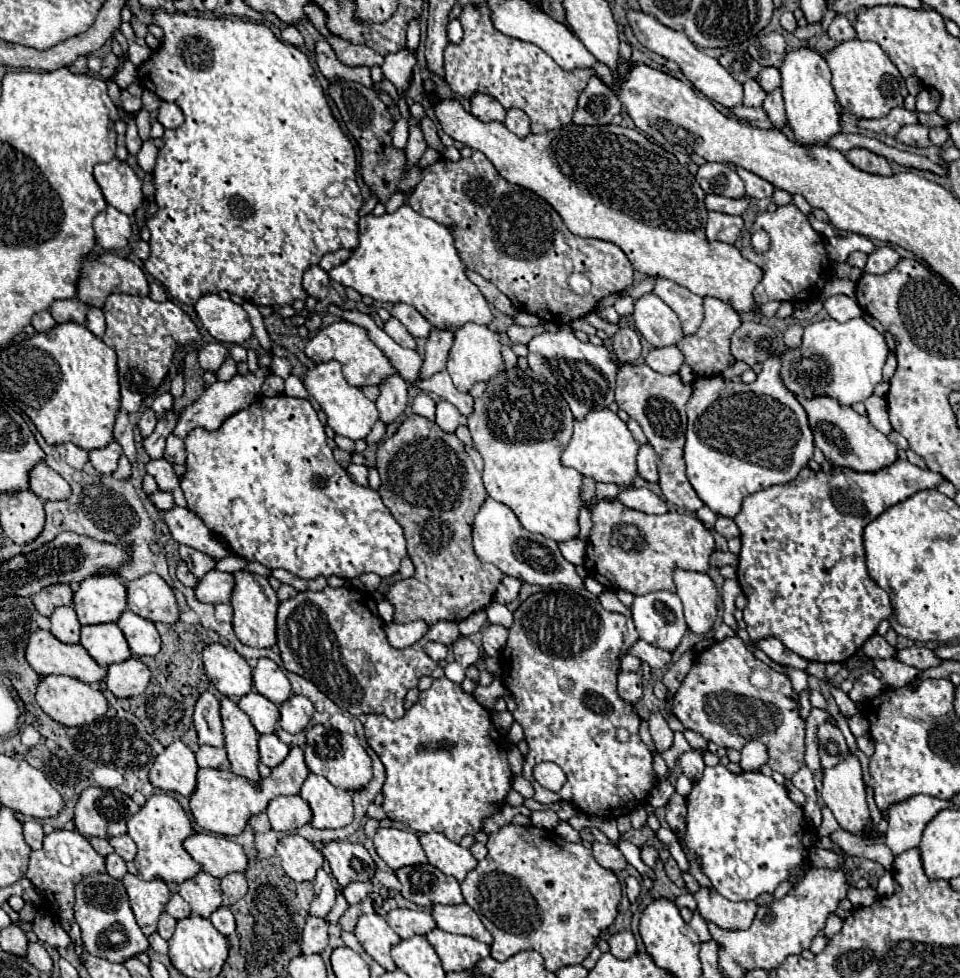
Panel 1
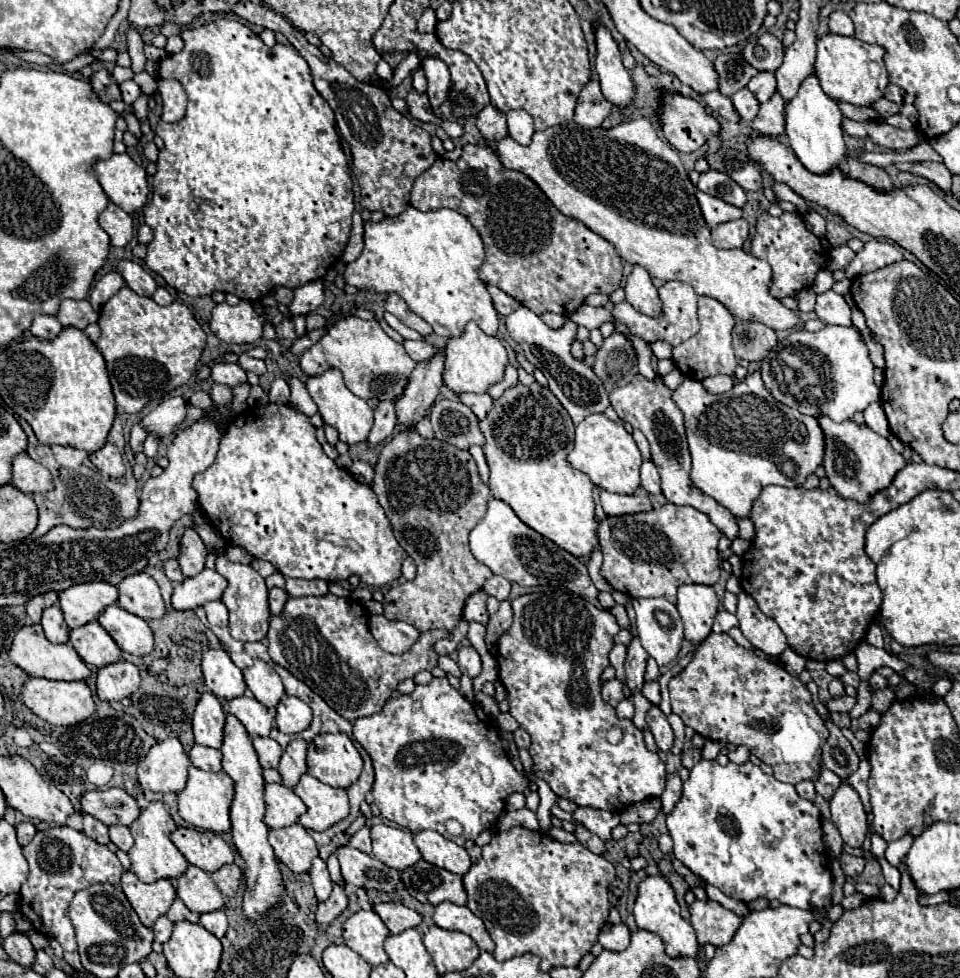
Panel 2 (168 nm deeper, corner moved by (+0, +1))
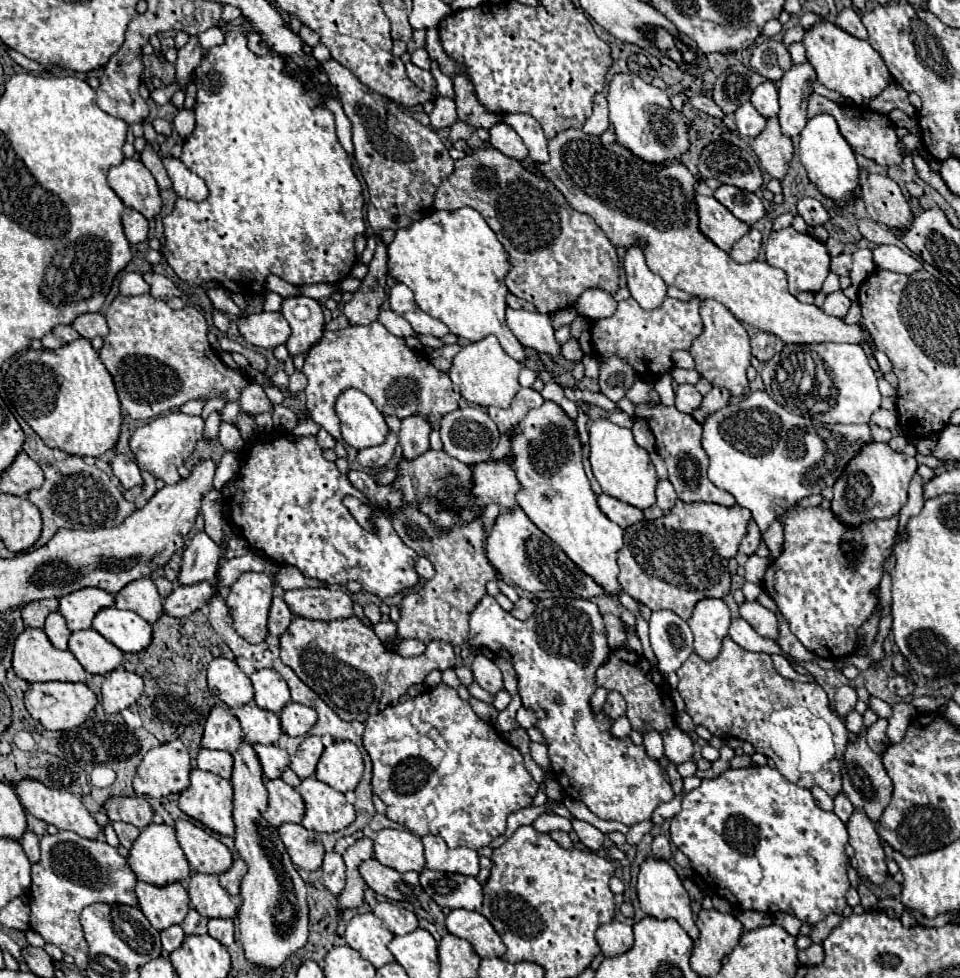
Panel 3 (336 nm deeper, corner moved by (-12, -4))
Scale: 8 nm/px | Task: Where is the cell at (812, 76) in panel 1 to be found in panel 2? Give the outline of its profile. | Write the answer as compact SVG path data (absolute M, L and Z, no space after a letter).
M812 74L802 84L798 94L786 106L786 138L788 146L794 150L796 158L812 174L828 174L846 160L844 132L842 132L842 112L838 104L820 88L818 78Z

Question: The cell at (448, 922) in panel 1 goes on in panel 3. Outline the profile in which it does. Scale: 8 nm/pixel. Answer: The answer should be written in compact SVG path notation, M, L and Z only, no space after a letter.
M452 909L446 917L446 927L452 935L472 943L480 957L502 957L506 953L498 933L490 925L490 921L478 911Z

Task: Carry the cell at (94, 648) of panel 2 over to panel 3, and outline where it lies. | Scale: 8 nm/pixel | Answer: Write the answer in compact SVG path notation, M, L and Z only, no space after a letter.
M96 629L74 631L68 649L90 675L106 675L124 663L124 653Z

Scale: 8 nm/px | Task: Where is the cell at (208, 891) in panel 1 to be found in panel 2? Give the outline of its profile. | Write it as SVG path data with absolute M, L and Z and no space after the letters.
M188 866L188 870L178 878L176 894L186 908L196 914L224 908L224 896L216 888L212 876L196 866Z

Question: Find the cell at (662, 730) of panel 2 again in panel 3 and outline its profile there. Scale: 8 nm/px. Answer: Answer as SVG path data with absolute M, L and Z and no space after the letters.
M680 727L664 729L664 731L662 731L662 739L664 739L666 757L670 759L670 763L678 765L678 763L684 763L684 761L692 759L692 755L694 755L692 739L690 739L688 733L684 733Z

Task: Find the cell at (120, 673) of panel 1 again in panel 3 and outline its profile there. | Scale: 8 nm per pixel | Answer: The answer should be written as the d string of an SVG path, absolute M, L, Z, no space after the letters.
M118 667L110 671L102 683L102 703L108 713L120 713L122 709L134 705L144 691L144 681L140 675Z

